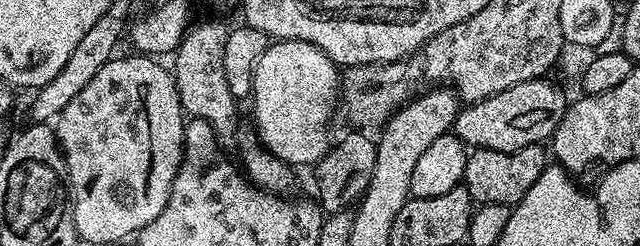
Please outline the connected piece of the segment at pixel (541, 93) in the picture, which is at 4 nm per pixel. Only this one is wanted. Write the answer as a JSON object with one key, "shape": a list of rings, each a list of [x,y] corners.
{"shape":[[[545,77],[516,84],[496,96],[463,105],[452,127],[467,147],[496,152],[516,152],[520,148],[545,143],[560,124],[568,105],[562,90]]]}

